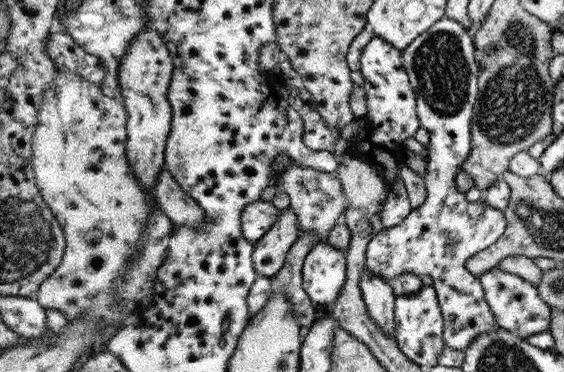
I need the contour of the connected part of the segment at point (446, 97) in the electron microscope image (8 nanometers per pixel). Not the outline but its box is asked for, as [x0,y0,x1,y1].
[365,16,507,350]

